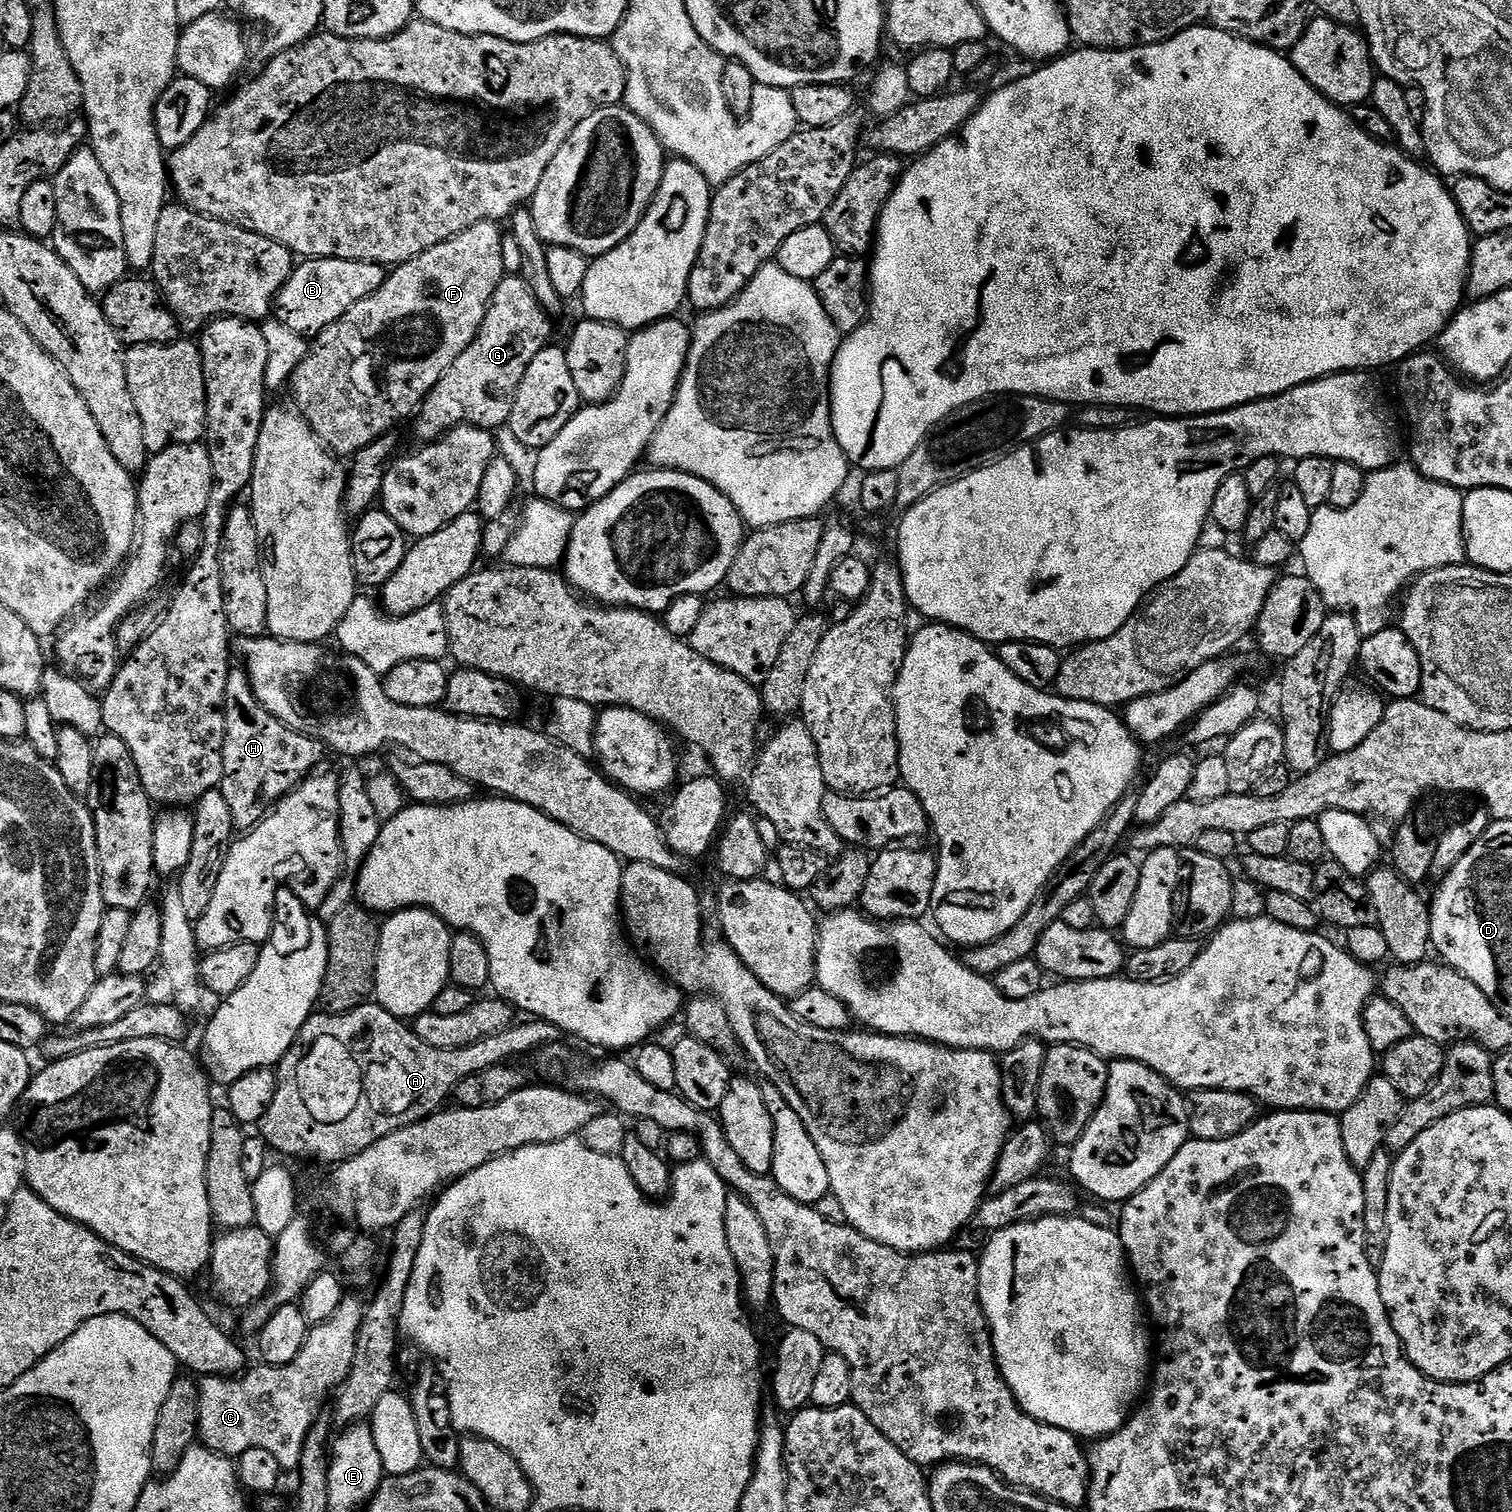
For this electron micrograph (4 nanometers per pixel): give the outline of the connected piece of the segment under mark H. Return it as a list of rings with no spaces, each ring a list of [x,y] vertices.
[[[243,671],[228,673],[224,695],[224,745],[222,746],[222,782],[218,791],[230,805],[237,829],[256,827],[275,808],[283,796],[299,788],[302,781],[317,771],[326,749],[320,741],[303,732],[290,730],[266,706],[258,702]]]

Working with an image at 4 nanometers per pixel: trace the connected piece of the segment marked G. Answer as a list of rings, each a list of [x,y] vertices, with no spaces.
[[[516,274],[505,275],[504,281],[494,290],[494,298],[486,310],[486,318],[470,346],[454,358],[454,362],[444,371],[438,386],[430,390],[419,409],[416,420],[416,436],[420,442],[431,442],[445,436],[451,428],[460,424],[472,424],[476,428],[497,430],[507,425],[510,410],[514,410],[514,394],[518,394],[518,386],[522,386],[522,378],[526,378],[526,366],[534,362],[538,353],[549,347],[552,336],[553,317],[549,316],[542,306],[538,306],[538,298],[526,286],[523,278]]]

